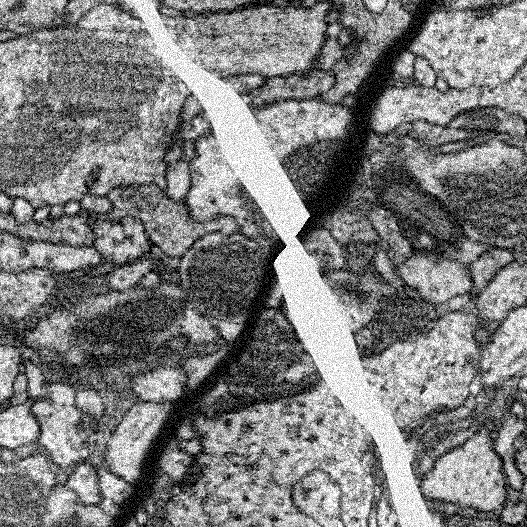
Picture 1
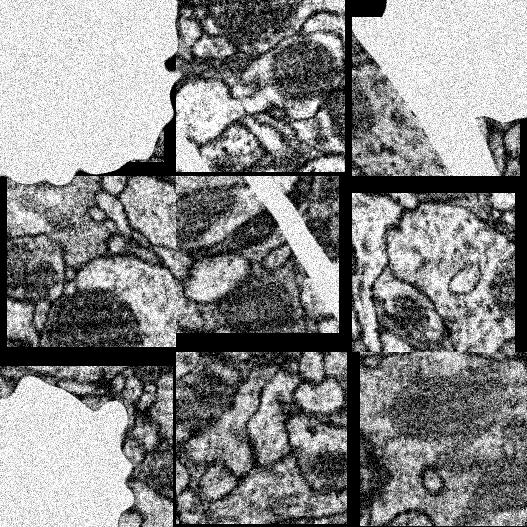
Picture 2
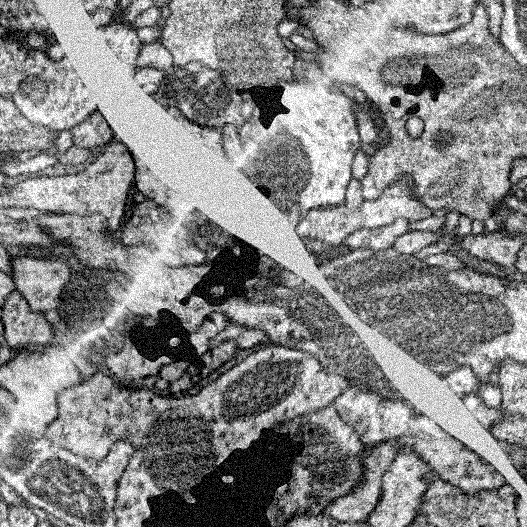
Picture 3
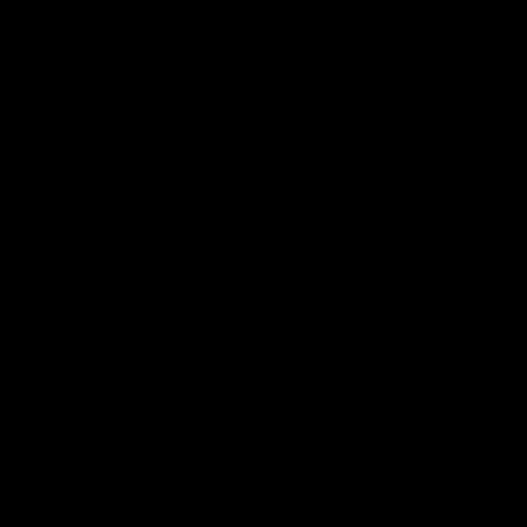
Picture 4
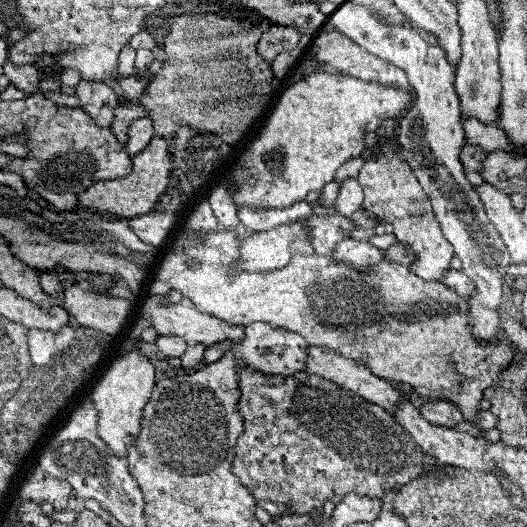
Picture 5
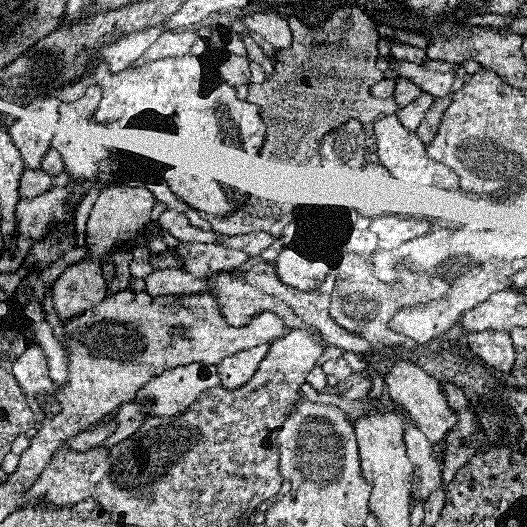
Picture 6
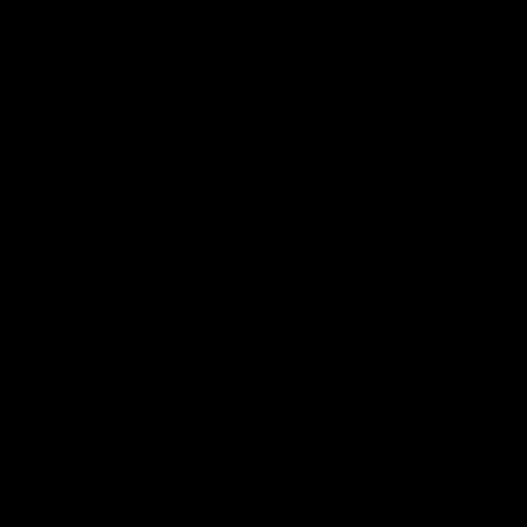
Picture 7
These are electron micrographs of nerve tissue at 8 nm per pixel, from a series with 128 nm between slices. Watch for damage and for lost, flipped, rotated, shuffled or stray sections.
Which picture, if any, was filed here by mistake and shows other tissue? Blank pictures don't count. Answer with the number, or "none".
none

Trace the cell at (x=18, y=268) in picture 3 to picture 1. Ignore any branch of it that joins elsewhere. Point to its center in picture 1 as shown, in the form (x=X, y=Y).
(x=435, y=278)

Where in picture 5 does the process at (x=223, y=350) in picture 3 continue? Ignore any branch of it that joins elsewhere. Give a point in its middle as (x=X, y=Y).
(x=193, y=354)

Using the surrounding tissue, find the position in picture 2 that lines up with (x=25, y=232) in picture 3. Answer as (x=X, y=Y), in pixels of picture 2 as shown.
(x=186, y=214)

